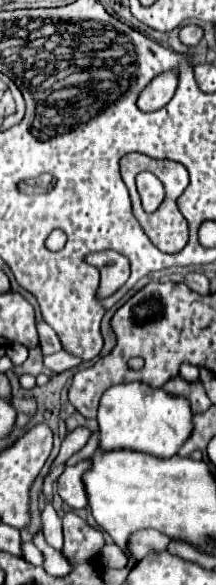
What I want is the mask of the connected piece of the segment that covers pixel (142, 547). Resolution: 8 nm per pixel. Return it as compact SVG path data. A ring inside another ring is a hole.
M139 531L135 535L131 535L131 553L135 555L135 559L143 559L149 553L161 553L167 551L171 539L167 539L167 535L159 533L159 531Z

